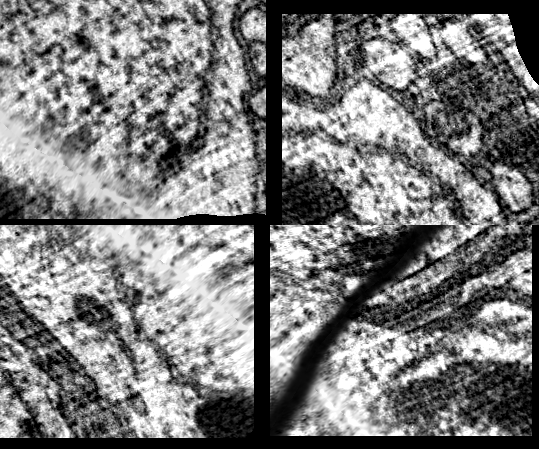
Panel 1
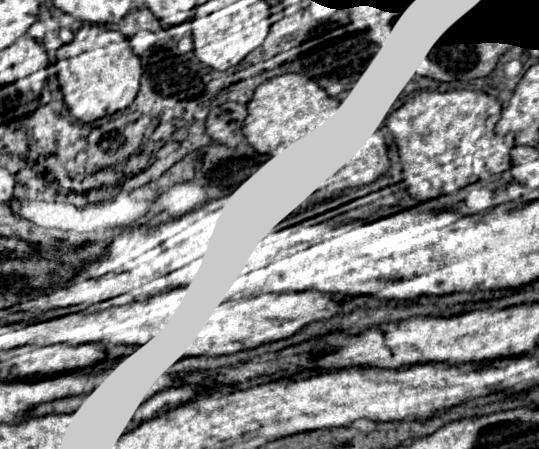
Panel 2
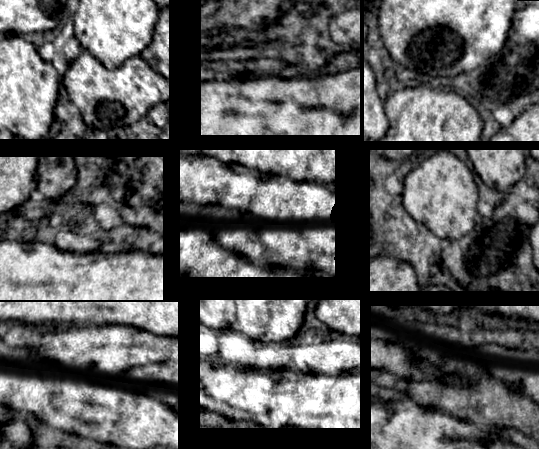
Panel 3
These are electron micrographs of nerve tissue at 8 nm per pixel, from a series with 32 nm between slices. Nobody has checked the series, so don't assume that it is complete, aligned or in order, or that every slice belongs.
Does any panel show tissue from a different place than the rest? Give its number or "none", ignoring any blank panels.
1

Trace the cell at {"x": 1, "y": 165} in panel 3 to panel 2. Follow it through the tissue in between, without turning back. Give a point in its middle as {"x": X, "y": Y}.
{"x": 289, "y": 118}

